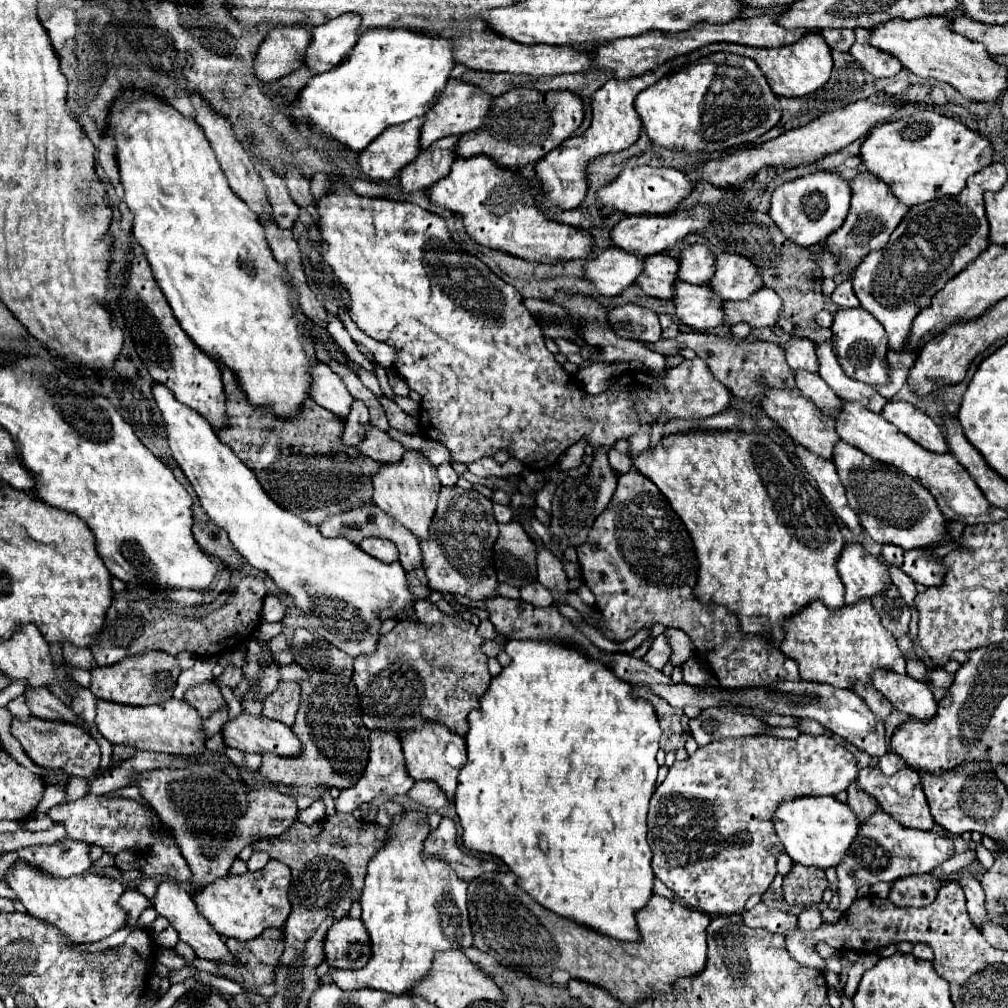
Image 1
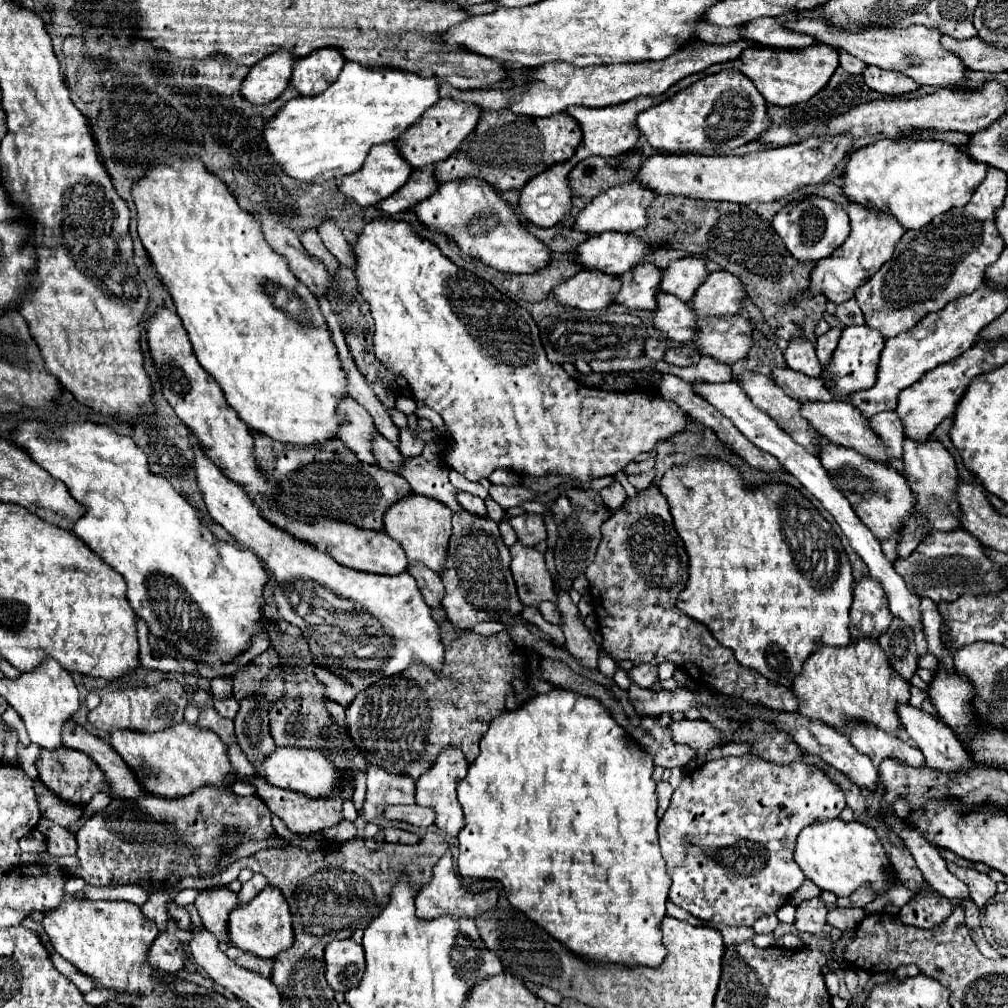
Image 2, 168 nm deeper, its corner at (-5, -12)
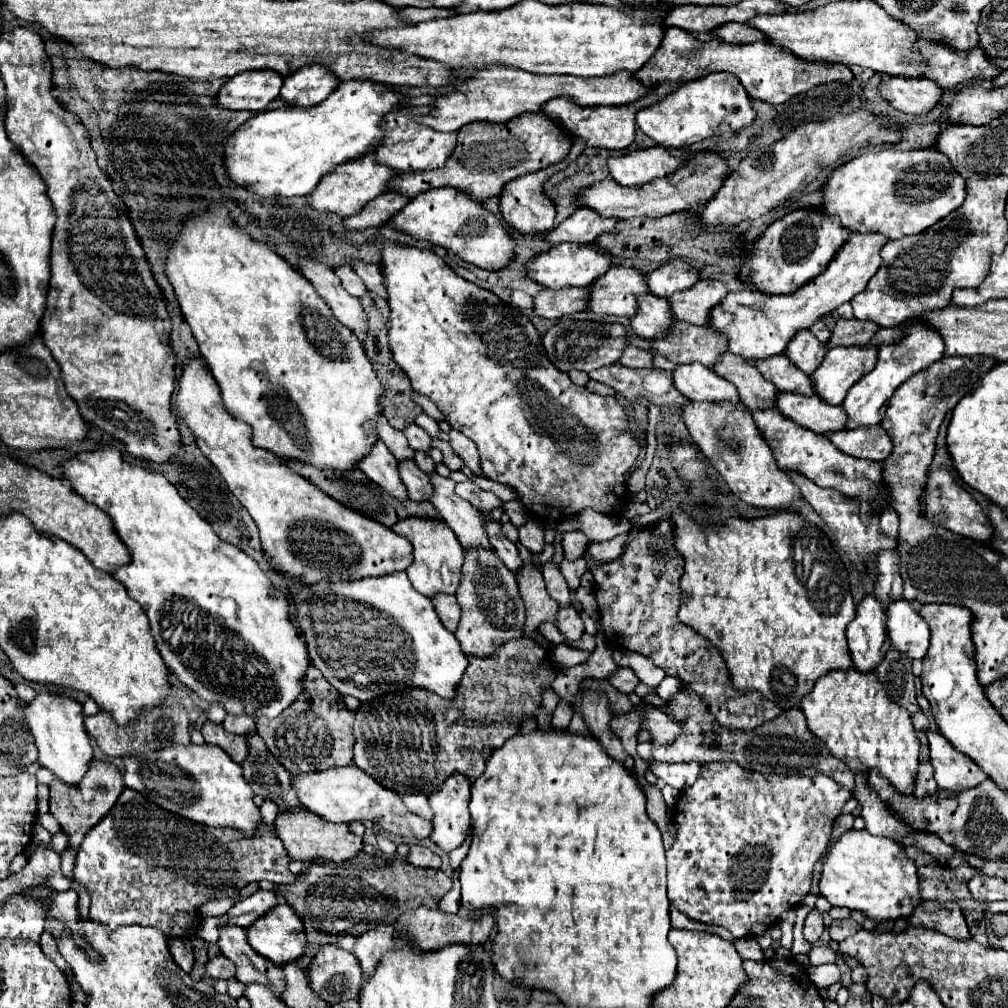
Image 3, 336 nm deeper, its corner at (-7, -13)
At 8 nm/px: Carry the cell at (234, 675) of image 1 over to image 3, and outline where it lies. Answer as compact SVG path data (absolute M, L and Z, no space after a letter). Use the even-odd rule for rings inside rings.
M227 714L223 720L223 728L227 732L233 732L233 734L249 734L251 730L255 730L255 722L247 714L241 714L241 716Z

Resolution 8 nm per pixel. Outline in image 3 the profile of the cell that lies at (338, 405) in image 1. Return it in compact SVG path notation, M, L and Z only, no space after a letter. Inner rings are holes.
M375 440L369 454L365 454L357 466L379 486L383 486L385 490L389 490L395 498L405 500L407 498L407 490L397 474L397 460L393 458L393 454L389 452L389 448L381 442Z

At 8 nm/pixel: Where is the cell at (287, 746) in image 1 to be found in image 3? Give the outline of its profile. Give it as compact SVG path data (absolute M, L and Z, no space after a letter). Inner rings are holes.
M355 764L349 766L333 766L319 772L301 772L291 776L291 788L297 794L299 802L323 816L329 822L353 822L353 820L373 820L383 826L385 832L409 838L427 838L431 834L431 822L409 812L407 806L401 802L397 792L385 790L381 784L373 782L369 774L359 770Z

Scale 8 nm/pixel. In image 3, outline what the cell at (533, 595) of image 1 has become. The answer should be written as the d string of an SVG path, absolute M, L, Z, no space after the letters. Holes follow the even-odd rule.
M559 606L555 624L561 630L561 634L571 642L579 640L583 634L583 622L579 618L579 612L573 606Z

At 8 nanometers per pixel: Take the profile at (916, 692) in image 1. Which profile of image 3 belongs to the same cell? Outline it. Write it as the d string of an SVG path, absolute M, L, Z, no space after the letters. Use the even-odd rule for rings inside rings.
M925 730L931 750L931 764L935 768L935 780L939 788L945 790L967 790L981 784L987 776L985 772L965 754L957 752L953 744L941 732Z

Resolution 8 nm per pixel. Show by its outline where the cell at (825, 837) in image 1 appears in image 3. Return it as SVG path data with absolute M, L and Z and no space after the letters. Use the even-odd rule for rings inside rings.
M851 828L829 846L821 864L819 890L833 906L861 910L869 918L883 922L909 916L913 908L921 904L917 868L903 852L903 846L891 838L881 838L869 834L867 830Z

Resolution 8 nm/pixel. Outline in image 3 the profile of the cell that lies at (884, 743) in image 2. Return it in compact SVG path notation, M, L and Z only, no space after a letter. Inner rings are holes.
M919 762L919 770L915 774L915 784L913 784L913 792L915 796L929 796L937 790L937 782L933 778L933 766L931 762Z

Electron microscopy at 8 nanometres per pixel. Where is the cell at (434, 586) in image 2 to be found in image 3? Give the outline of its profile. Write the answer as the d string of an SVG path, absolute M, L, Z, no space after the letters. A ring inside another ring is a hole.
M435 594L431 598L431 602L433 602L433 608L435 608L437 616L447 626L447 630L455 632L457 622L459 622L459 614L461 614L455 596L451 596L451 594Z

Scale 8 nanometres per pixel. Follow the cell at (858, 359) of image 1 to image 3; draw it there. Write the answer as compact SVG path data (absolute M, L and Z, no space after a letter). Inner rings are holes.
M837 346L831 348L821 366L811 376L813 386L829 404L841 404L847 390L875 368L877 346Z

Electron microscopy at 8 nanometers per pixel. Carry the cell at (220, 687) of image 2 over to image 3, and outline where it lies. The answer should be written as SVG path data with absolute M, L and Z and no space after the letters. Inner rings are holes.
M213 702L213 704L209 704L209 710L207 710L207 718L211 720L211 722L223 722L223 718L225 718L225 706L223 704L219 704L219 702Z

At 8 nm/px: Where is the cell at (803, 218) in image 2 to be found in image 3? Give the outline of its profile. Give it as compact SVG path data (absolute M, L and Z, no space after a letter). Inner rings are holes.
M803 208L785 214L775 220L763 236L757 240L757 250L753 250L753 258L739 268L739 278L745 270L753 270L753 286L765 294L791 294L817 274L825 270L825 266L833 260L837 250L849 238L849 230L841 226L841 222L833 216L827 216L819 208Z

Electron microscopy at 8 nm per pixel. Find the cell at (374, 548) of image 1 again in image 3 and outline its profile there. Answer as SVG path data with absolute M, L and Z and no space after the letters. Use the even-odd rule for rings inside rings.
M191 358L183 366L177 412L193 432L205 458L219 470L229 490L255 520L269 568L313 584L323 578L385 576L407 570L413 562L413 548L407 538L397 536L391 528L371 518L361 518L361 514L345 510L345 506L333 502L327 494L309 486L305 478L283 466L273 452L255 446L251 428L227 414L219 396L219 384L201 358Z

